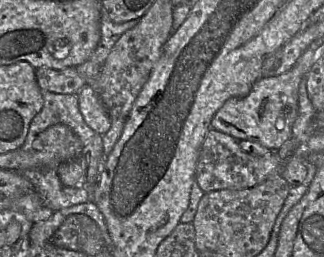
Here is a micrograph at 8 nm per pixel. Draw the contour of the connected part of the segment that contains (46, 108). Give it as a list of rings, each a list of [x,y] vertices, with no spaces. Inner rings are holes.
[[[42,91],[43,107],[31,120],[22,149],[28,149],[35,138],[51,125],[62,123],[69,126],[85,145],[97,134],[85,122],[78,104],[77,94],[59,94]]]

